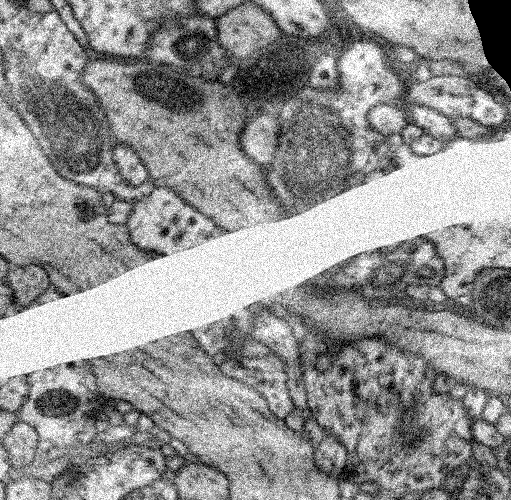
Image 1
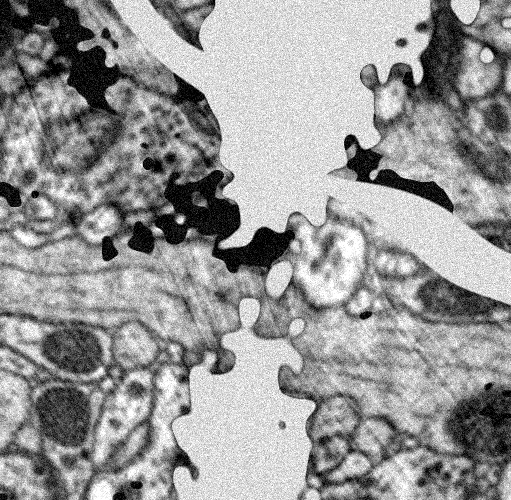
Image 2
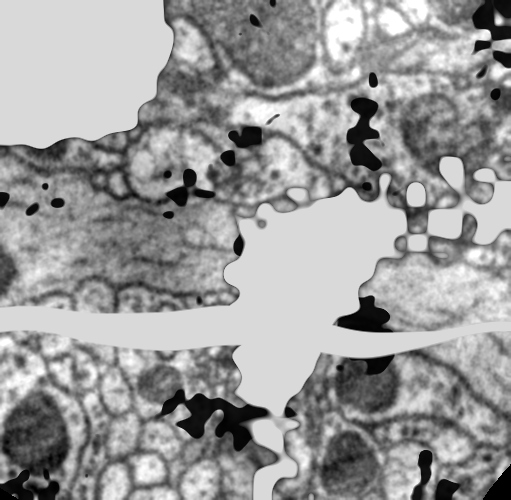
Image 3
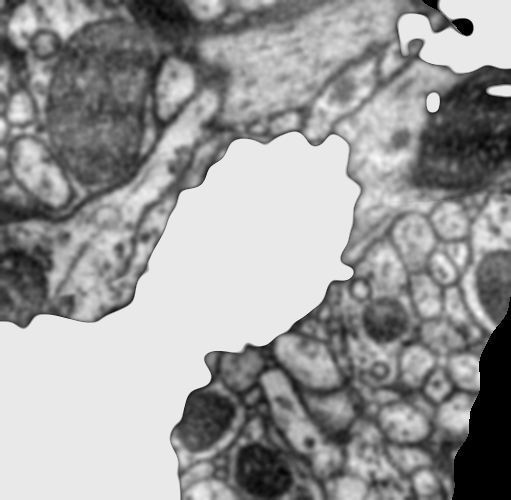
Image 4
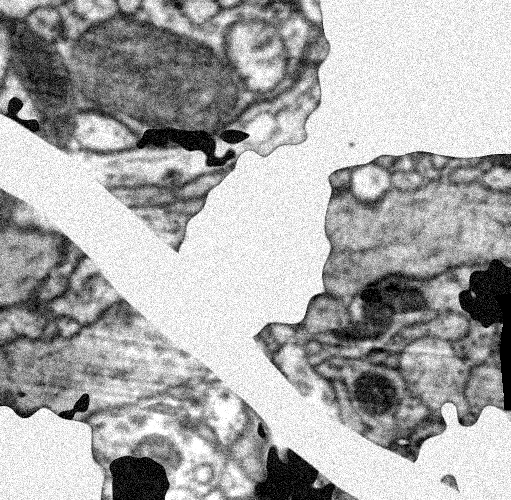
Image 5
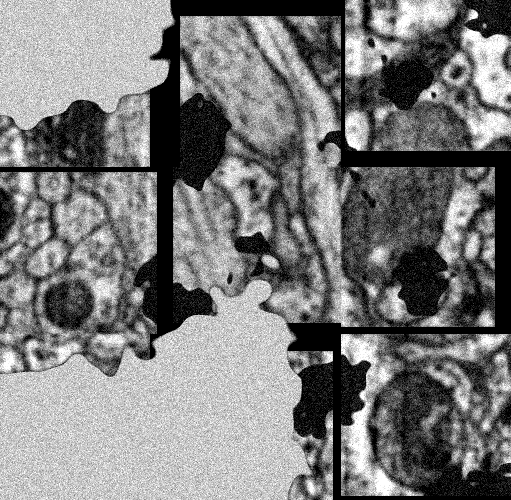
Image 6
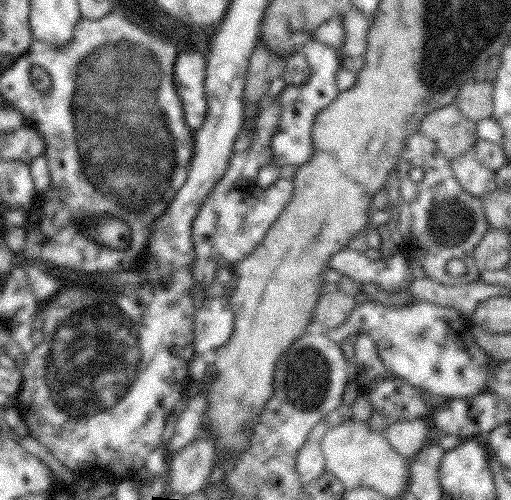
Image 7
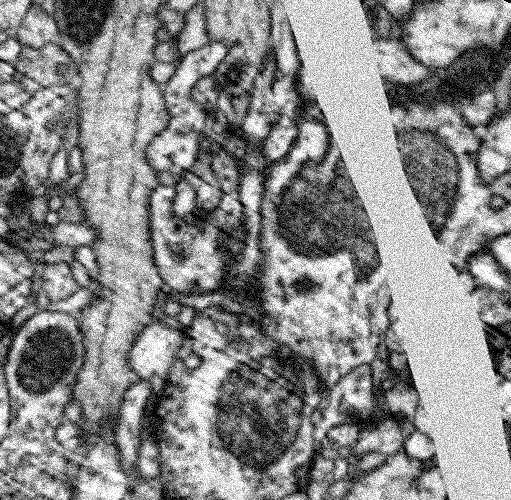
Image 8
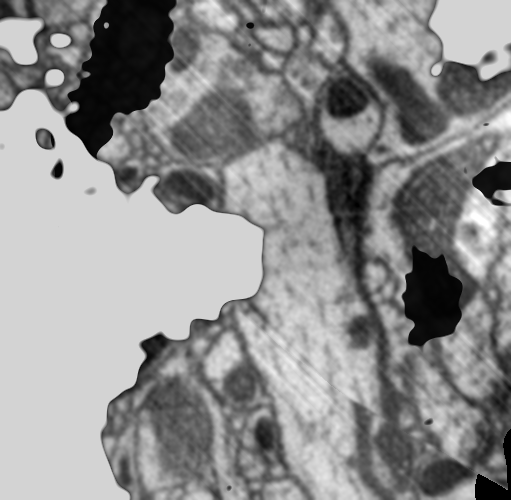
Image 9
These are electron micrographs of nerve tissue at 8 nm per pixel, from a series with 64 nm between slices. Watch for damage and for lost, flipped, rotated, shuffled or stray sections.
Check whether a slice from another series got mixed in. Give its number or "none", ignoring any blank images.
9

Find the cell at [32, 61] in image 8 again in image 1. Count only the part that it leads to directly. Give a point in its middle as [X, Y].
[28, 282]

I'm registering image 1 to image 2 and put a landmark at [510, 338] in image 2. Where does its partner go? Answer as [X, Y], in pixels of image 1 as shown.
[9, 121]

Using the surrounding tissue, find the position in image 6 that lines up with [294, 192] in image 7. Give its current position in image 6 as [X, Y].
[242, 274]

